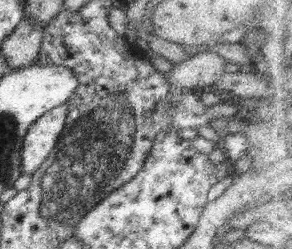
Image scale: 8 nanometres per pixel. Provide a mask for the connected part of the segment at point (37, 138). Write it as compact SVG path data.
M65 102L31 124L21 144L20 158L24 173L35 173L48 158L64 132L67 116L68 102Z

